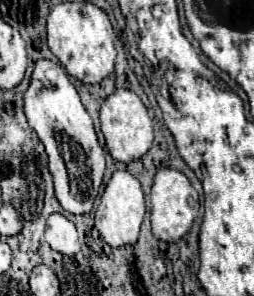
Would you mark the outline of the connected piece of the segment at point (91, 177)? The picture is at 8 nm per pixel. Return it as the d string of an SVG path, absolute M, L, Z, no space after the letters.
M48 59L36 61L32 83L24 95L24 113L48 153L48 169L54 177L56 199L72 215L88 215L104 177L104 149L98 143L92 119L66 71Z

